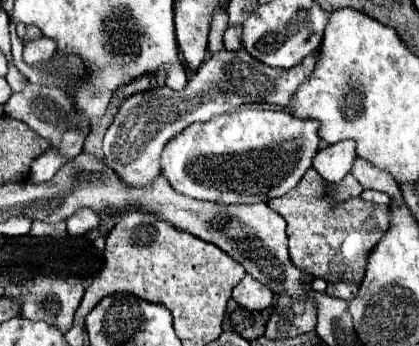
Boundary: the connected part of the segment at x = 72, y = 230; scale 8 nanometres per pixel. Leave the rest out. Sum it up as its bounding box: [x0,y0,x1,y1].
[68,209,100,235]

